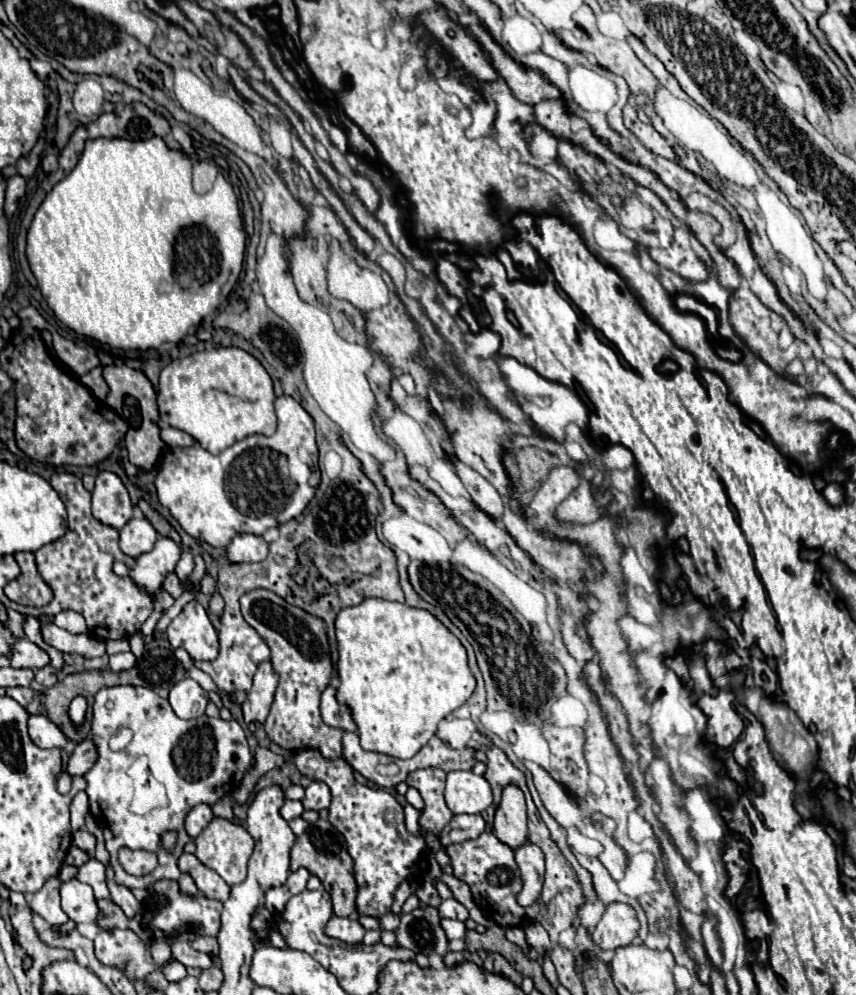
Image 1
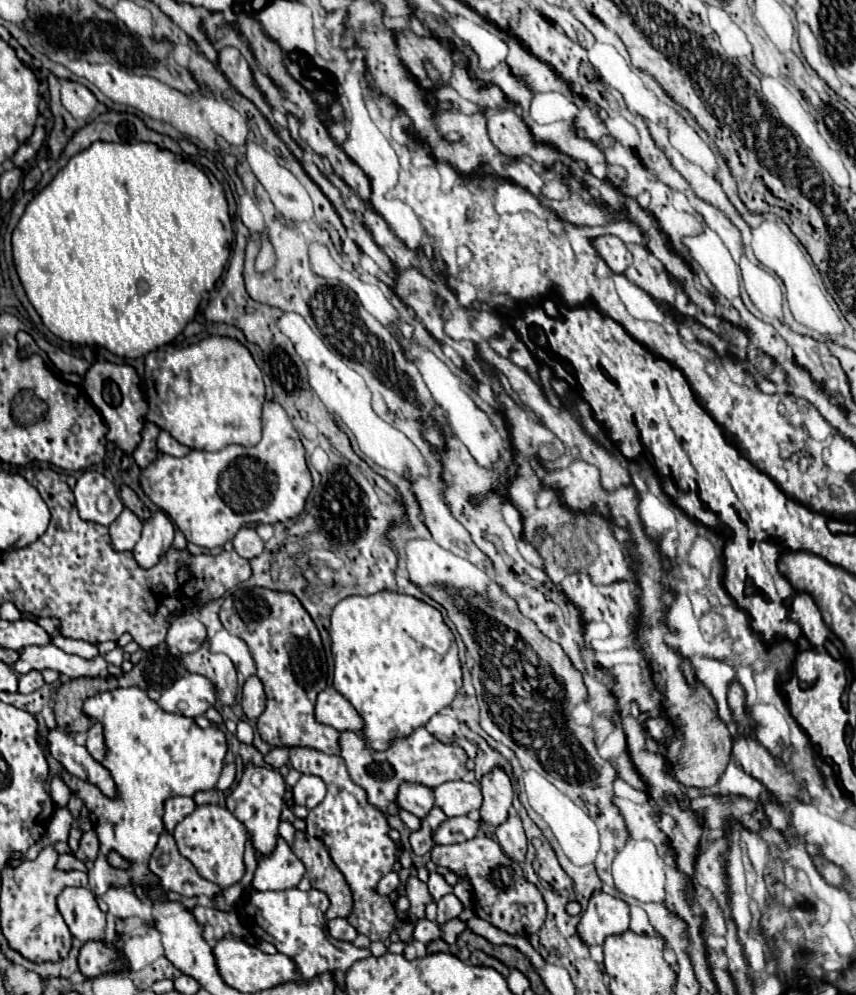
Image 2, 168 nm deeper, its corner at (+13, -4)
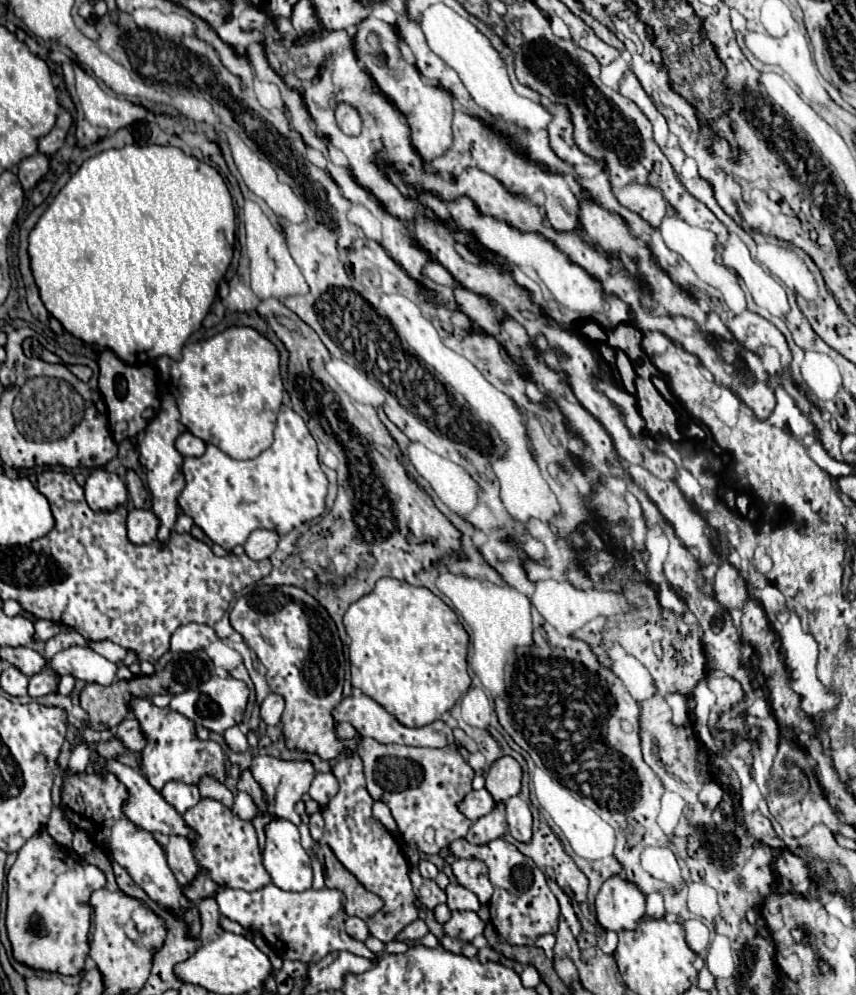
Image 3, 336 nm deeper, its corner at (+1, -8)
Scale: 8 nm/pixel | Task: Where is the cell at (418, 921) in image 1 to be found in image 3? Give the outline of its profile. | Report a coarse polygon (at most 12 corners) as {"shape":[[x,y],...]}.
{"shape":[[409,870],[413,892],[429,910],[447,898],[437,882]]}

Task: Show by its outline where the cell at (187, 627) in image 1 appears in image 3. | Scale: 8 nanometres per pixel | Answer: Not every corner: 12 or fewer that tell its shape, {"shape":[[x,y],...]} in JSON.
{"shape":[[207,624],[179,626],[171,652],[209,648],[217,634]]}

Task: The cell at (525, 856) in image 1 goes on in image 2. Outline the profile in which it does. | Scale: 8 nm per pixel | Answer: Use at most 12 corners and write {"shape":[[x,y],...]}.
{"shape":[[511,816],[495,830],[505,856],[523,866],[527,838],[519,816]]}

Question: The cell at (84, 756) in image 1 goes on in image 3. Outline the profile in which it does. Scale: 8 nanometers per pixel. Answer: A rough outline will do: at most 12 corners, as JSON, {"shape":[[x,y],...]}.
{"shape":[[129,716],[117,726],[129,750],[143,750],[147,738],[139,720]]}

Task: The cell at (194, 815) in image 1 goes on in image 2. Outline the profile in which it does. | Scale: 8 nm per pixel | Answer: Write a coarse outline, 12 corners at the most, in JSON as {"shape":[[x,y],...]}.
{"shape":[[193,798],[167,800],[163,824],[173,834],[197,806]]}

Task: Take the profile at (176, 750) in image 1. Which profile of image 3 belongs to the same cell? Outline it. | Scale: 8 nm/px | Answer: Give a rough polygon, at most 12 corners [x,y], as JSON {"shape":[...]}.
{"shape":[[145,698],[131,702],[149,744],[143,768],[167,780],[225,782],[225,754],[197,740],[183,714]]}

